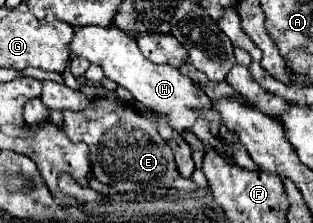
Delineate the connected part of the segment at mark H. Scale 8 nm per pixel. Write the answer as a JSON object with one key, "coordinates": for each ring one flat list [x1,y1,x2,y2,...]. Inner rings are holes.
{"coordinates":[[115,25,75,27,75,35,73,35,73,41,69,43,69,51,71,51,71,57,83,57,89,63,99,65,107,79,129,89,131,95,139,103,143,103,147,109,169,115,171,127,175,131,183,133,183,131,191,129,191,125,195,123,195,117,203,115,211,123,211,133,217,135,219,125,221,125,221,117,213,109,211,99,199,89,199,85,195,81,191,81,187,75,183,75,177,67,157,65,157,63,149,61,147,57,143,57,143,53,137,47,137,41,131,39,131,35,125,33,123,29,119,29]]}

